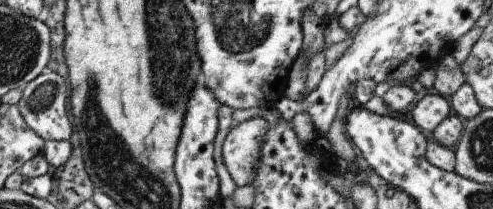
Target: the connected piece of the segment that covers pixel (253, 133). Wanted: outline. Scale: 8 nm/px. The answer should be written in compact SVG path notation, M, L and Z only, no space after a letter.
M262 117L232 125L222 146L222 159L237 187L252 185L260 159L262 141L270 125Z

